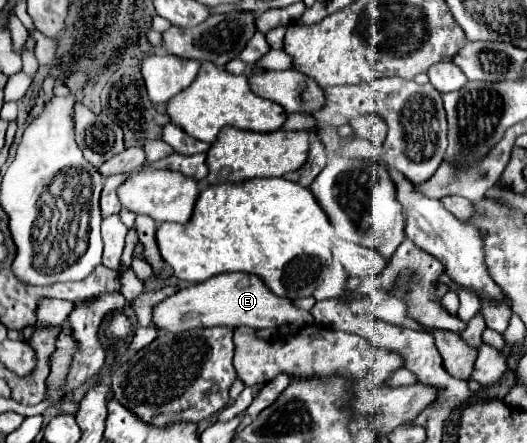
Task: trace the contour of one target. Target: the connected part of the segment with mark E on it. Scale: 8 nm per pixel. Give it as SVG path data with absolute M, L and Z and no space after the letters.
M232 274L232 276L212 276L212 280L206 280L202 284L192 284L188 288L182 288L180 292L174 292L172 296L158 302L152 310L152 326L156 330L166 332L186 332L192 328L214 328L214 326L252 326L252 328L276 328L284 322L290 322L294 326L314 324L314 318L310 312L298 310L290 300L272 296L256 276L244 276L244 274Z

